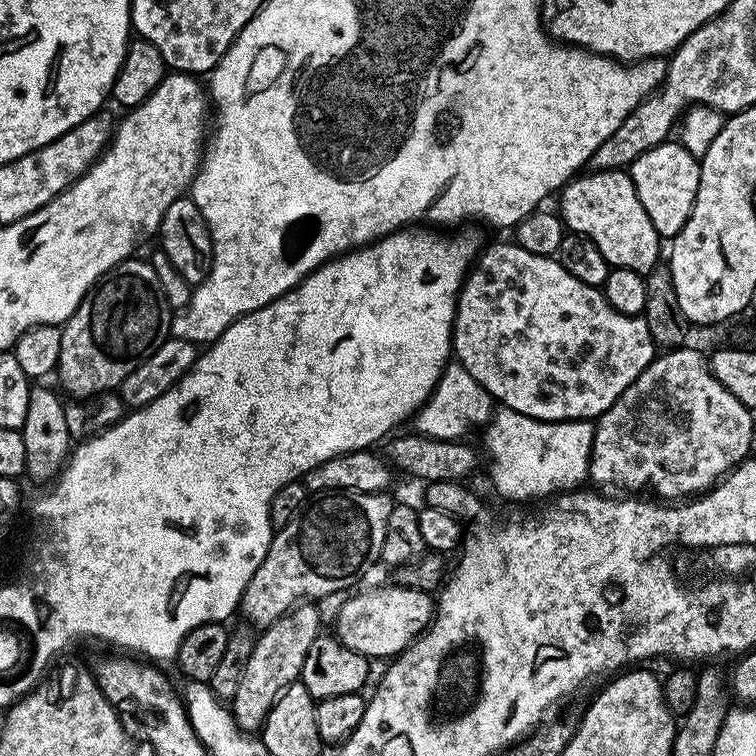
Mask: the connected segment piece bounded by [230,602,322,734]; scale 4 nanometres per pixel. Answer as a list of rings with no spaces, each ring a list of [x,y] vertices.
[[[301,602],[257,635],[254,654],[250,654],[242,682],[238,682],[238,694],[230,702],[232,716],[245,732],[259,733],[274,702],[291,684],[299,681],[302,662],[306,662],[310,645],[314,643],[314,638],[322,635],[320,612],[316,608],[319,607],[315,603]]]

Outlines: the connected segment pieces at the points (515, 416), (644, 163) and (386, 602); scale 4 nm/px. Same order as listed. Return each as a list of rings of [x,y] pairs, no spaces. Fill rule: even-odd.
[[[500,406],[493,411],[492,419],[488,421],[483,429],[484,448],[488,451],[488,460],[492,463],[492,484],[505,496],[508,500],[540,500],[555,497],[557,494],[567,494],[573,490],[579,489],[583,480],[589,479],[588,475],[588,455],[592,452],[592,443],[594,442],[594,434],[596,433],[596,425],[590,420],[559,420],[558,422],[546,422],[545,420],[535,420],[526,414],[518,414],[518,410],[510,410],[509,408]]]
[[[665,142],[646,150],[630,165],[630,175],[638,202],[650,214],[654,230],[662,238],[674,238],[686,226],[696,205],[698,182],[700,181],[700,161],[695,160],[678,142]]]
[[[395,587],[376,588],[373,592],[357,591],[352,594],[357,596],[350,597],[336,612],[336,629],[334,629],[336,639],[350,650],[369,658],[399,656],[421,632],[431,625],[434,600],[420,587]]]

